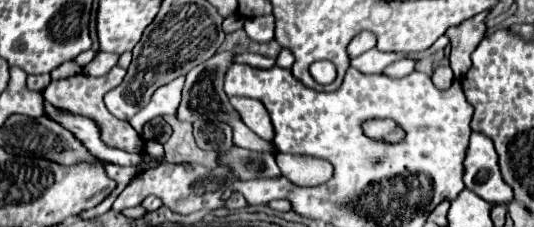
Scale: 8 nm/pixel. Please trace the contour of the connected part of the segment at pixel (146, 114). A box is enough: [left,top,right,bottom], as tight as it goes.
[130,77,184,135]

